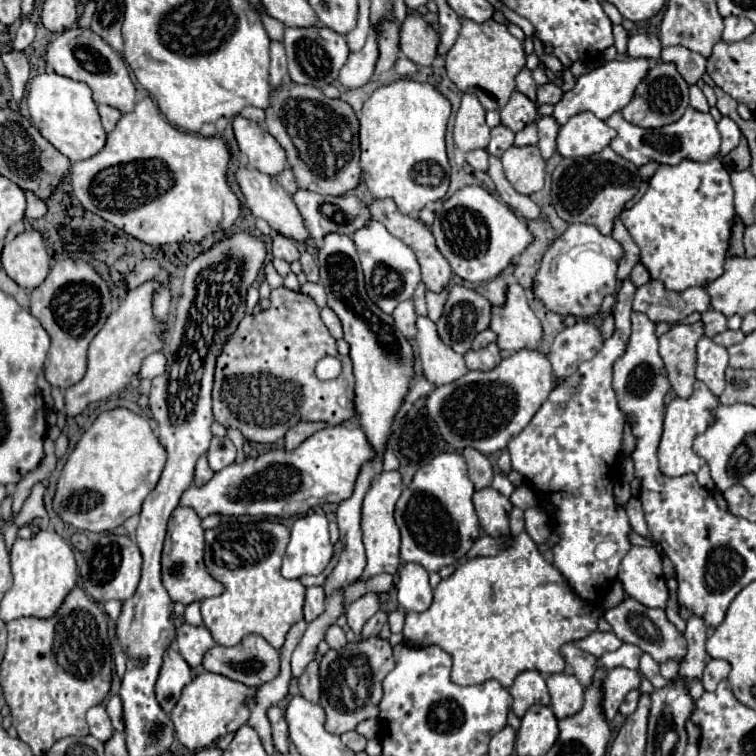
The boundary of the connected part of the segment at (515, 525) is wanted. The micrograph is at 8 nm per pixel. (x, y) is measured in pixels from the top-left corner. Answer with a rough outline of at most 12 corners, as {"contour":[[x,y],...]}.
{"contour":[[518,507],[510,513],[510,533],[518,537],[524,529],[522,509]]}

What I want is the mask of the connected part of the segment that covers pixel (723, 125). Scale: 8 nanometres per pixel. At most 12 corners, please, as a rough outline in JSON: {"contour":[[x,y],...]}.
{"contour":[[722,117],[718,131],[722,137],[720,157],[738,145],[742,133],[728,117]]}

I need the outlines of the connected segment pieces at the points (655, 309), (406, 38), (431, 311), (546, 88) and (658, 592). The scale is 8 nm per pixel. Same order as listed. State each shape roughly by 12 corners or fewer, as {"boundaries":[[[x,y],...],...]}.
{"boundaries":[[[660,281],[636,289],[634,311],[652,323],[678,323],[710,309],[708,291],[668,291]],[[410,13],[400,25],[400,51],[418,65],[436,57],[438,33]],[[426,291],[428,317],[438,321],[448,291]],[[554,83],[540,85],[536,103],[558,103],[562,89]],[[632,547],[618,577],[632,599],[666,607],[662,559]]]}

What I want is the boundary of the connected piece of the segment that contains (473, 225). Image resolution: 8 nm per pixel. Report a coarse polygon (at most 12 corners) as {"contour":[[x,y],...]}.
{"contour":[[480,185],[446,199],[432,233],[452,271],[496,279],[534,241]]}

